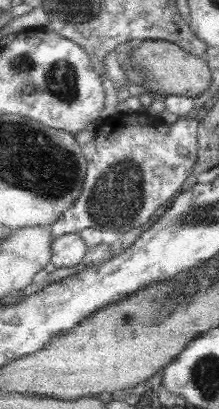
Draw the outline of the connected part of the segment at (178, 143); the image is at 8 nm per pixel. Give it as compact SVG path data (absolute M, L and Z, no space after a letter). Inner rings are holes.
M196 115L181 117L172 126L146 124L134 128L122 126L104 126L97 132L93 141L83 145L89 160L89 171L85 180L84 192L76 205L58 222L48 228L54 234L55 240L70 234L81 234L86 228L98 228L102 231L128 233L134 228L140 228L152 220L152 216L166 204L181 194L186 181L193 174L198 164L198 128L202 120L196 120Z

